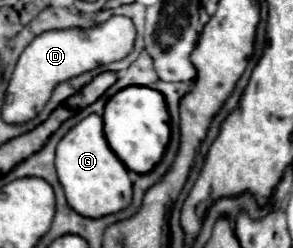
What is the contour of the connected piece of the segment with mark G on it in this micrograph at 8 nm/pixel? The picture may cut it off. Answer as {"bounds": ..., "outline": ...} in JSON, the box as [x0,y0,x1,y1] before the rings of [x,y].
{"bounds":[56,114,132,218],"outline":[[[90,114],[88,118],[78,122],[72,130],[68,130],[64,140],[60,140],[56,148],[56,172],[60,176],[68,204],[82,216],[102,218],[106,214],[122,210],[132,200],[132,182],[128,178],[128,168],[108,146],[102,118],[98,114]]]}

